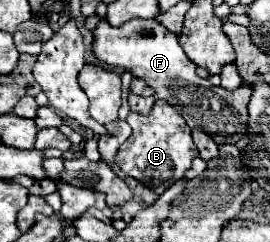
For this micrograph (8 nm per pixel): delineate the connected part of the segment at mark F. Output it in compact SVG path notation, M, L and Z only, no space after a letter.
M106 19L100 21L100 25L94 29L94 55L112 65L112 67L120 67L122 71L130 71L136 77L142 77L150 87L154 87L156 91L156 99L166 99L170 105L174 105L178 109L178 113L186 119L186 123L190 127L200 127L204 129L204 133L208 133L218 145L222 143L236 143L240 141L240 137L244 137L248 131L248 109L246 109L246 101L244 101L244 89L250 87L238 87L234 91L226 91L224 87L216 87L210 85L208 79L200 77L196 73L196 65L186 57L184 49L178 43L178 37L174 33L170 33L168 29L164 29L158 21L128 21L128 25L122 27L112 27Z

